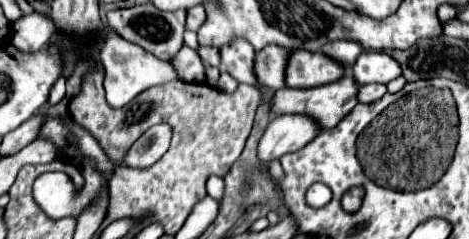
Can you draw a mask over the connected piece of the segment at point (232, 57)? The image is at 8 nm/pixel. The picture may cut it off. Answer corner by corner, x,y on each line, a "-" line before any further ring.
242,37
232,39
228,45
220,47
220,73
232,75
236,81
256,85
252,75
252,59
256,51

